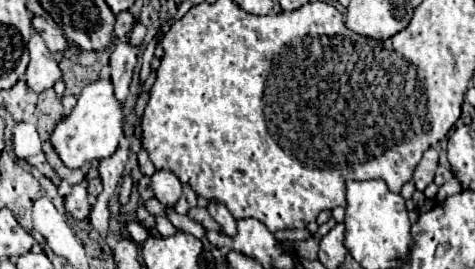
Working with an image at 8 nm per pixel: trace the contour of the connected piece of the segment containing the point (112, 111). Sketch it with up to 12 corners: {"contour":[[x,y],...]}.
{"contour":[[110,78],[82,88],[52,144],[68,168],[114,156],[126,110]]}

